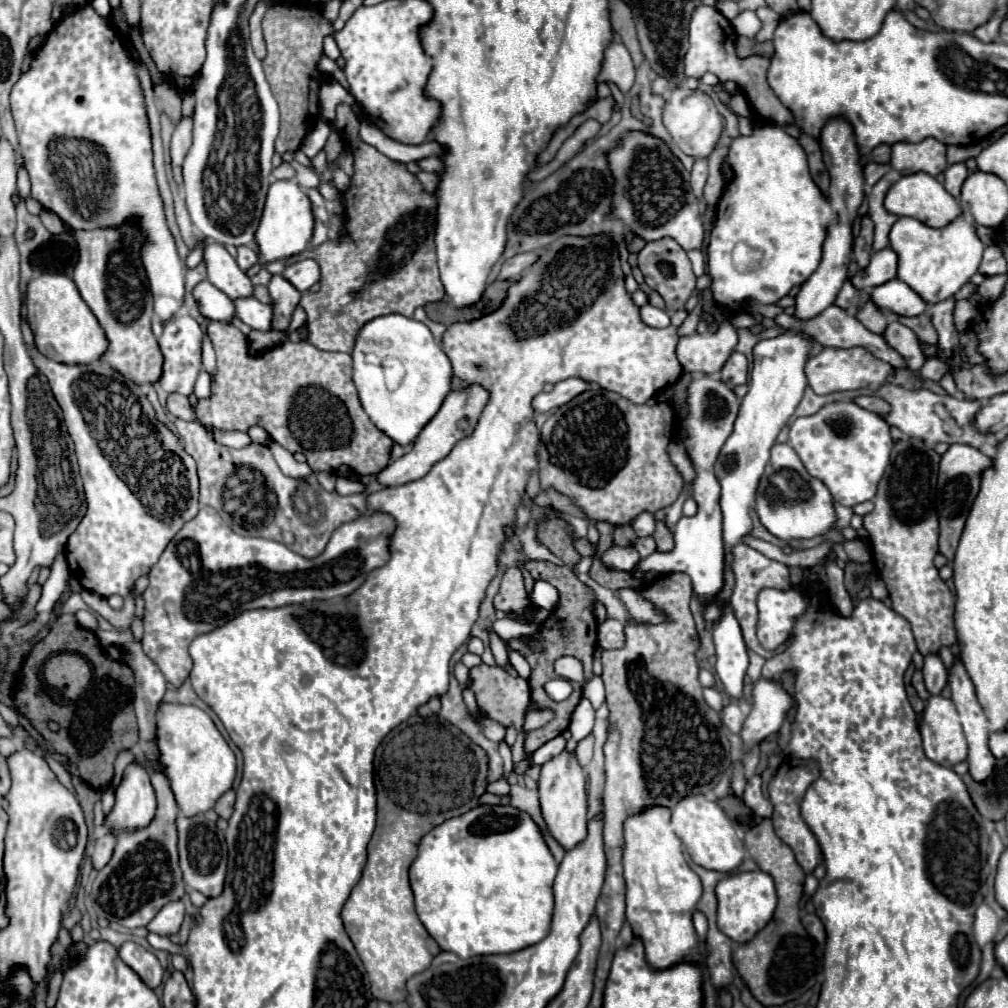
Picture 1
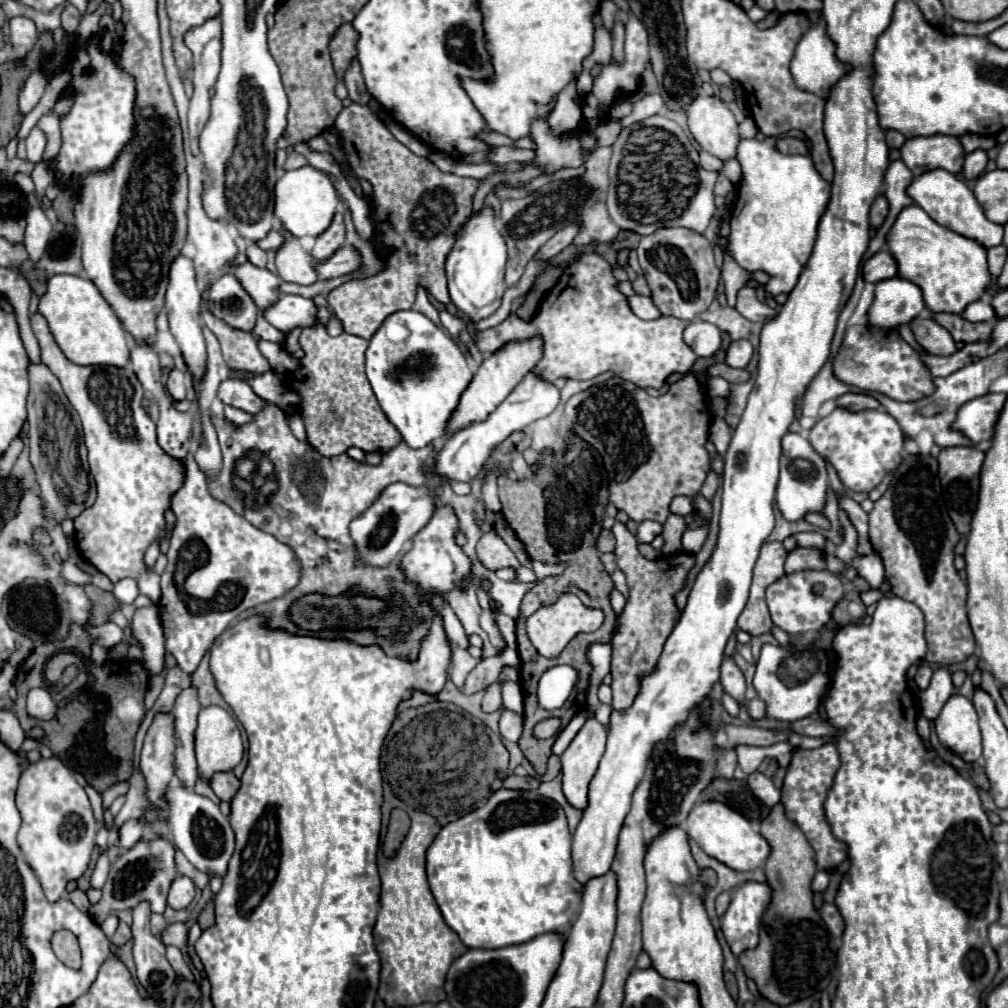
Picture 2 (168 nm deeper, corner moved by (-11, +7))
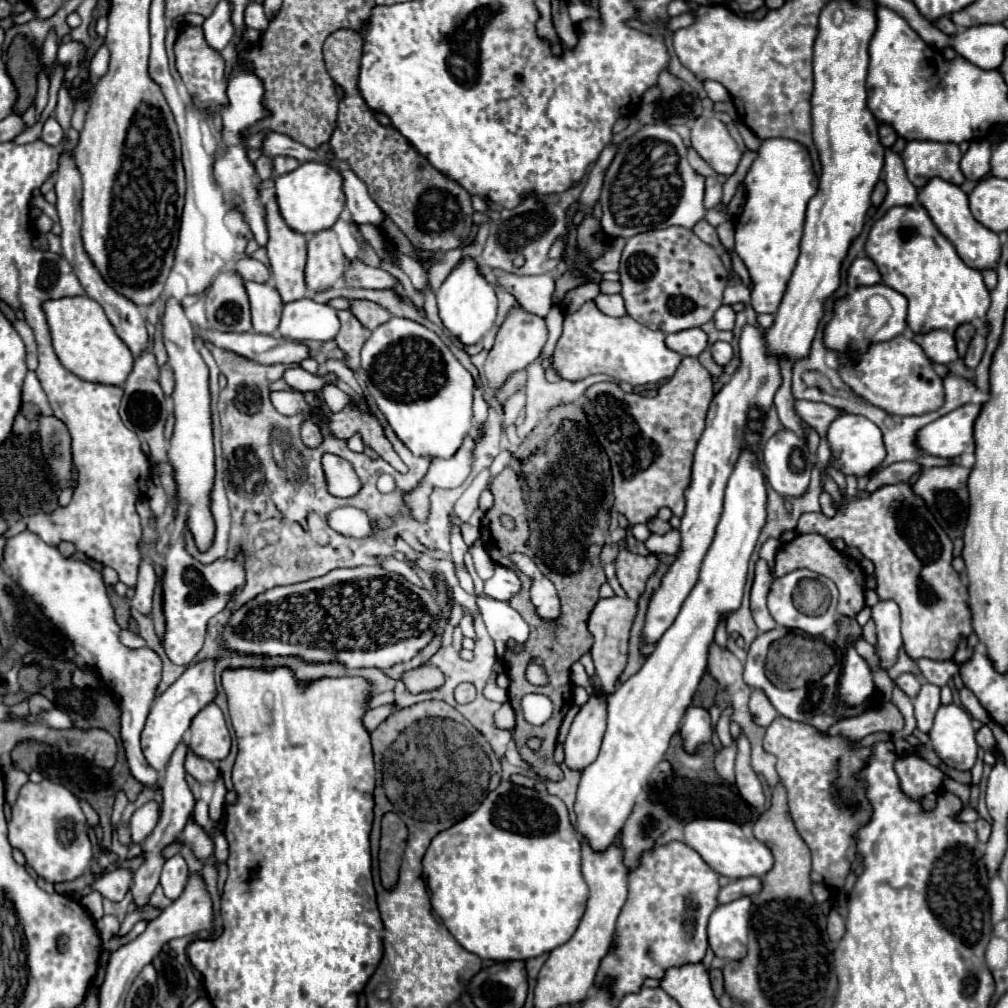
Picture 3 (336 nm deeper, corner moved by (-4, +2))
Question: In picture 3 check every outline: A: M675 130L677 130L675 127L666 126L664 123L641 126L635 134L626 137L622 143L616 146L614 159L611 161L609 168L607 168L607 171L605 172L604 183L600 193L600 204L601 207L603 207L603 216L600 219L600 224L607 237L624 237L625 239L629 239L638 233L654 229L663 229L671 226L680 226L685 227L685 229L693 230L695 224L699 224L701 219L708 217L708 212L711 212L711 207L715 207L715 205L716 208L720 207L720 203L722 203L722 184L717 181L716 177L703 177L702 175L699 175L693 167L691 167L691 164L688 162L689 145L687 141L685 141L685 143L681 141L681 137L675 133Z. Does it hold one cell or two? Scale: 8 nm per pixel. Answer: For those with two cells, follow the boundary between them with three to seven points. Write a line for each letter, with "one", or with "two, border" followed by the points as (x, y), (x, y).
A: two, border (706, 178), (703, 190), (703, 205), (708, 211)

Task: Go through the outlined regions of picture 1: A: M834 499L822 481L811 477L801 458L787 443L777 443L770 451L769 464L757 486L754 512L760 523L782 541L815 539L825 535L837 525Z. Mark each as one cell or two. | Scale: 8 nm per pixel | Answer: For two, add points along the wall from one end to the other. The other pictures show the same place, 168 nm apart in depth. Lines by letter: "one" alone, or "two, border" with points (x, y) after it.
A: one

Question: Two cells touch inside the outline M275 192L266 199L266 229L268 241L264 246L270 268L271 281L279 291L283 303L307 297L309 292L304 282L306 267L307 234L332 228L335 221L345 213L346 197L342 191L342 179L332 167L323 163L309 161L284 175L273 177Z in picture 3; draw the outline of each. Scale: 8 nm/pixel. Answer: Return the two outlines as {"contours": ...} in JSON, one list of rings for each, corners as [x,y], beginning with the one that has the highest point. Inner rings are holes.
{"contours":[[[[301,163],[294,171],[273,177],[274,183],[275,192],[272,191],[272,195],[277,200],[281,218],[292,231],[304,236],[319,233],[332,228],[343,215],[341,211],[345,213],[346,197],[342,191],[341,175],[323,163]]],[[[271,194],[269,203],[266,199],[264,207],[266,212],[266,229],[268,232],[268,241],[264,246],[268,258],[268,267],[270,268],[271,281],[279,291],[283,303],[289,303],[296,299],[307,297],[309,292],[304,282],[304,268],[306,267],[308,252],[306,237],[292,231],[279,213],[277,200]]]]}

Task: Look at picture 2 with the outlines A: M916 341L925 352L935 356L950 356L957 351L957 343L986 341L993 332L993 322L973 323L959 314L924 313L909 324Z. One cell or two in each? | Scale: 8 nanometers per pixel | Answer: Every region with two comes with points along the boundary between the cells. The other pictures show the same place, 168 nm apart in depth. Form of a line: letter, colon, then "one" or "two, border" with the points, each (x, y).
A: two, border (930, 314), (949, 332), (956, 343)

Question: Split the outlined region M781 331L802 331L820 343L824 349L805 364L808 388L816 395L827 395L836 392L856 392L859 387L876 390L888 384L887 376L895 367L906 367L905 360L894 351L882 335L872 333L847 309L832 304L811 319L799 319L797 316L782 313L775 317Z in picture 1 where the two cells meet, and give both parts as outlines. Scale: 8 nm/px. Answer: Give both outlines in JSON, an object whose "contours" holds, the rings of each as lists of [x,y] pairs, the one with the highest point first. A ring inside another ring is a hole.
{"contours":[[[[832,304],[811,319],[799,319],[797,316],[782,313],[775,317],[775,322],[780,326],[781,331],[802,331],[820,343],[824,348],[831,347],[832,349],[851,349],[861,347],[867,349],[868,353],[872,353],[876,359],[891,365],[891,367],[906,367],[905,360],[899,356],[897,351],[894,351],[882,335],[872,333],[857,319],[857,316],[851,315],[847,309],[842,309],[837,304]]],[[[855,347],[851,349],[824,348],[819,355],[808,358],[804,372],[808,388],[816,395],[827,395],[836,392],[856,392],[859,387],[867,387],[866,390],[876,390],[883,384],[888,384],[887,376],[893,372],[891,365],[876,359],[867,349]]]]}

